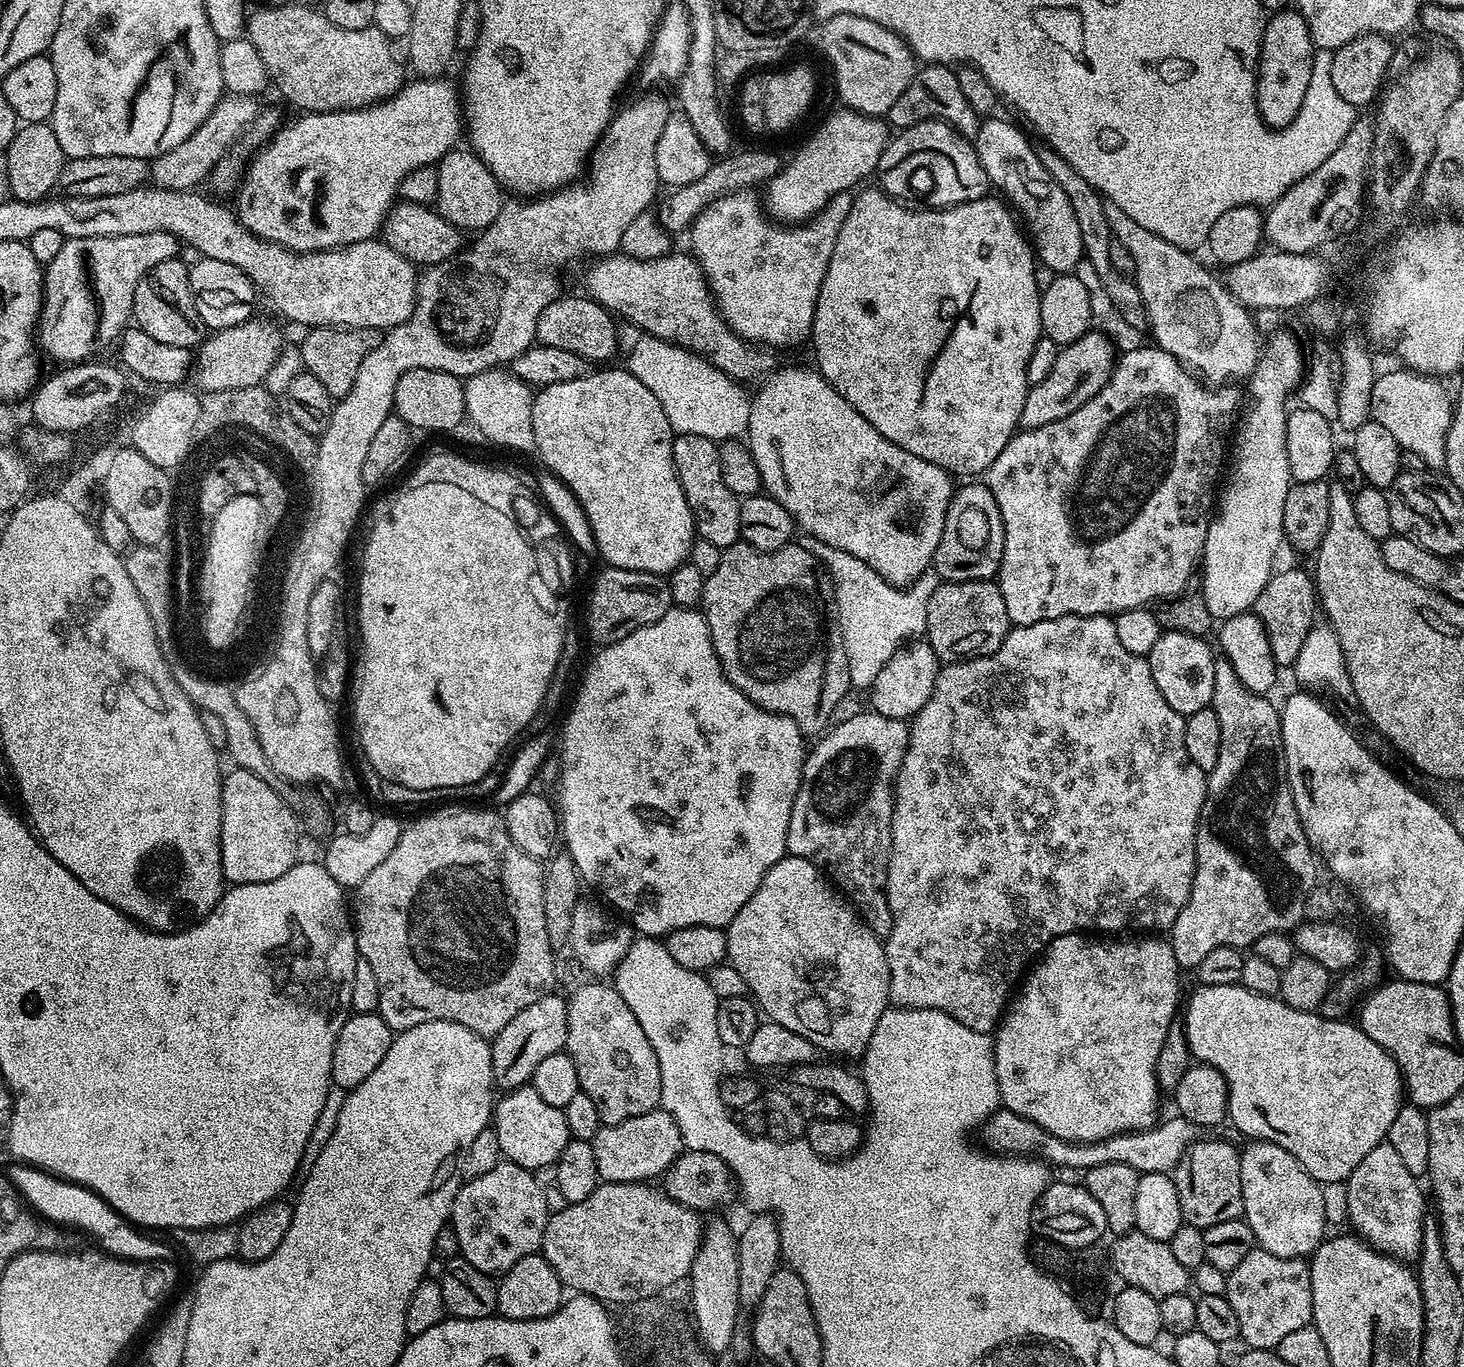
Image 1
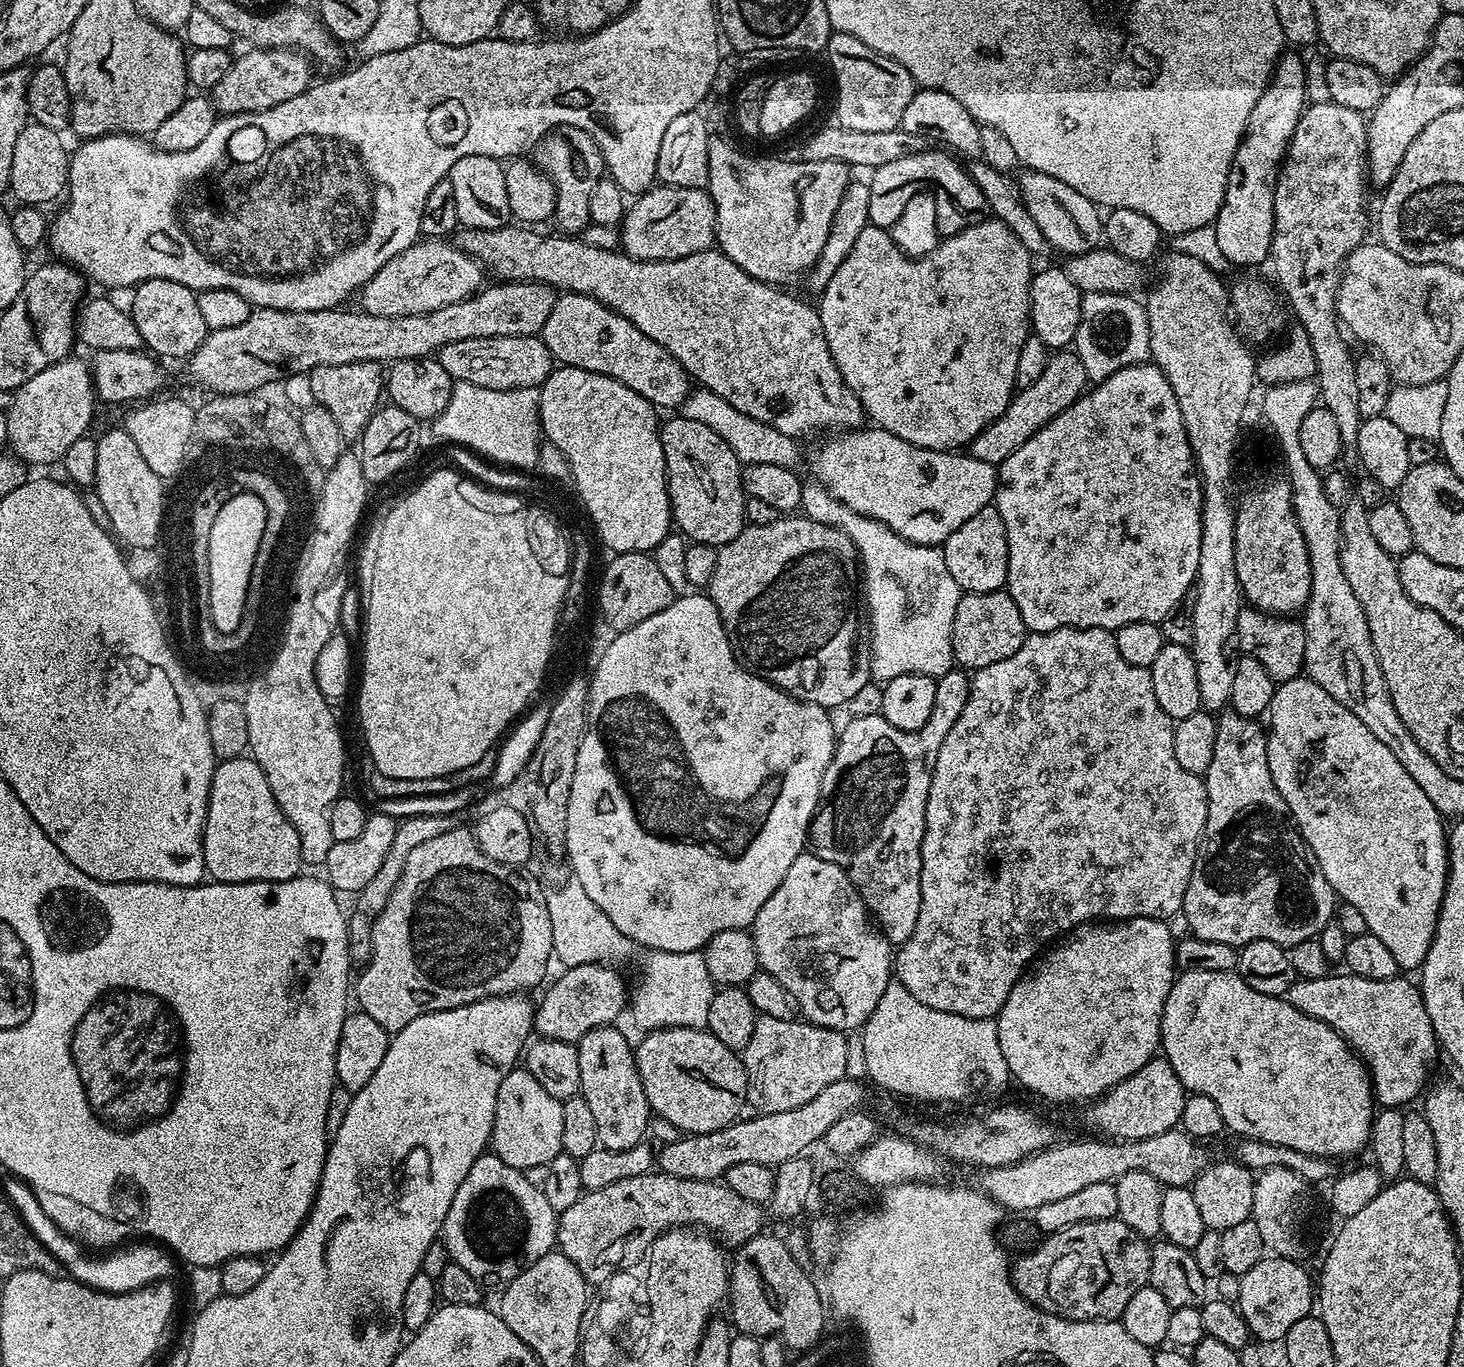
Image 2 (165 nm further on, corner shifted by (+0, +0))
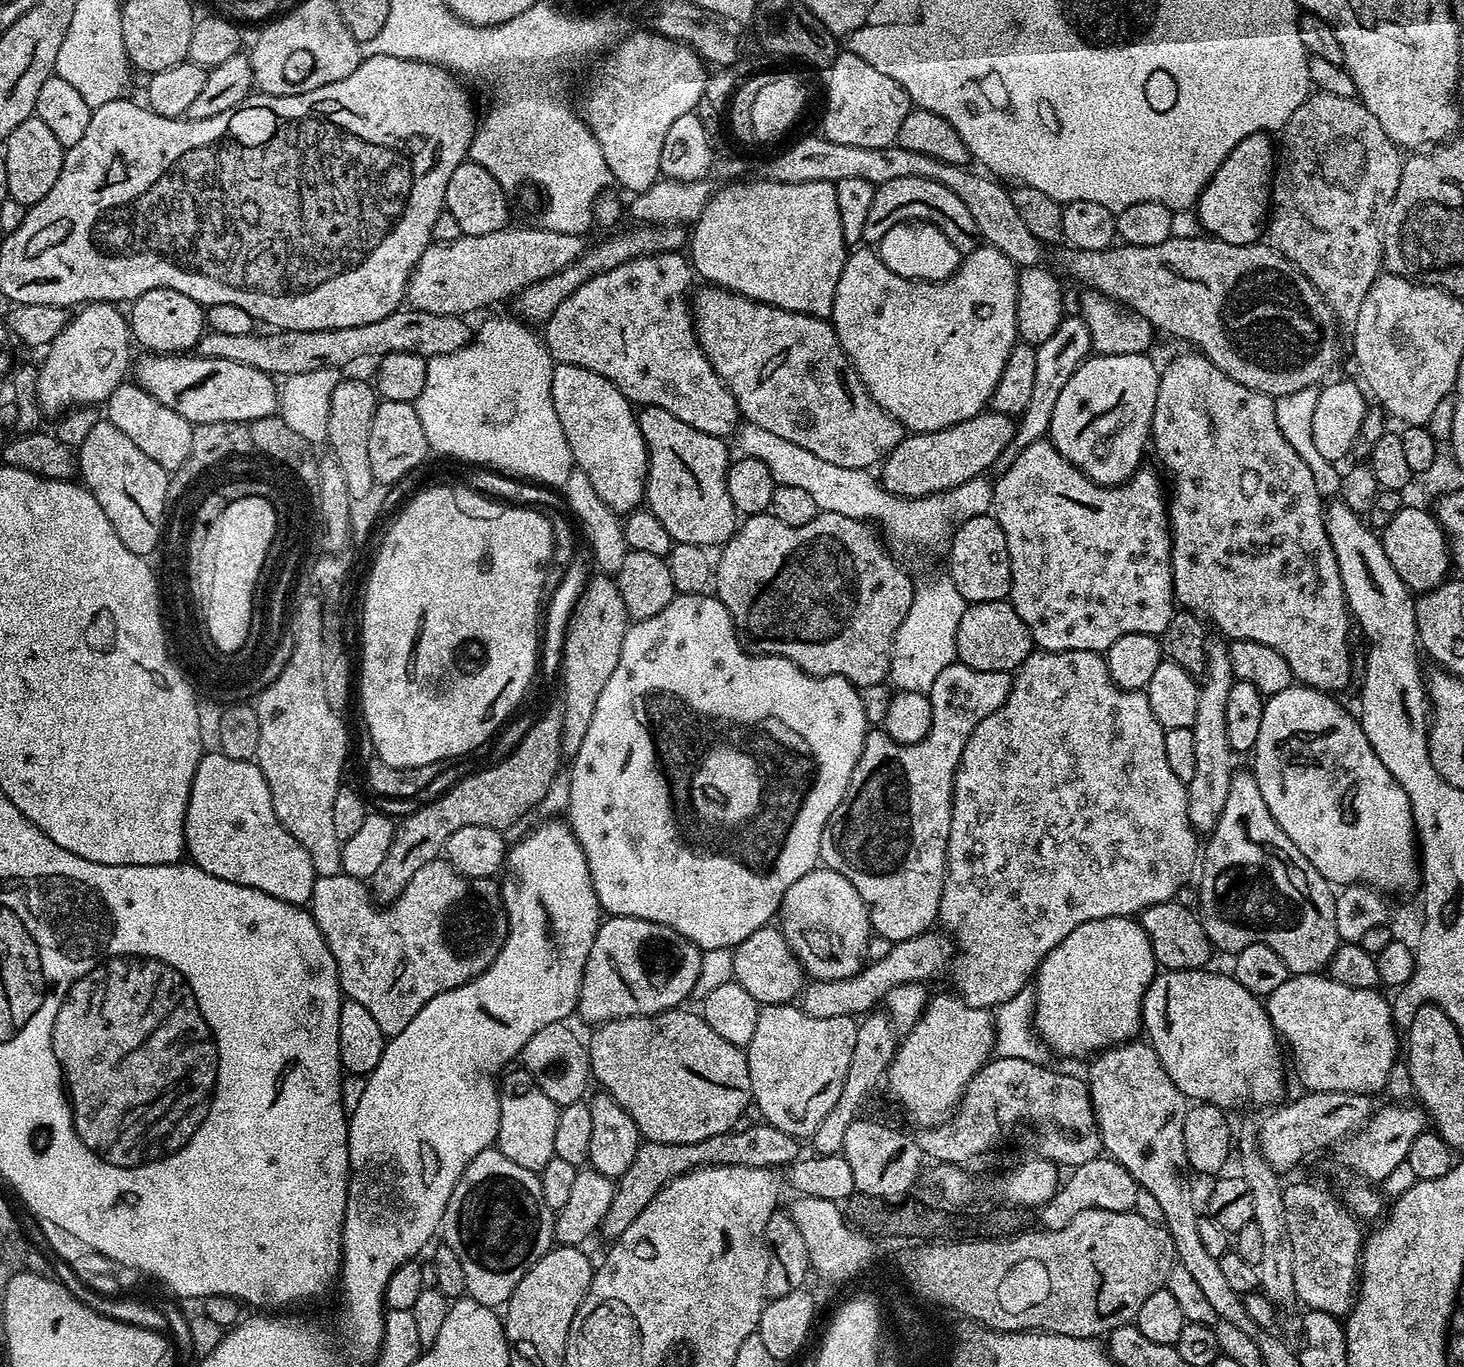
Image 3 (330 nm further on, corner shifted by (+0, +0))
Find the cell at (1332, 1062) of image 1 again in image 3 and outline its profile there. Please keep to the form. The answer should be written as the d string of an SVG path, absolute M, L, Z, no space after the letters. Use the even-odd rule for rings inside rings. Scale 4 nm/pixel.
M1204 968L1174 970L1173 972L1164 970L1154 977L1144 995L1142 1028L1145 1033L1148 1031L1148 1036L1146 1036L1147 1043L1151 1044L1152 1049L1158 1054L1158 1058L1162 1062L1166 1074L1170 1074L1170 1082L1174 1082L1174 1086L1178 1086L1178 1090L1182 1090L1182 1094L1188 1097L1189 1101L1217 1104L1219 1108L1225 1110L1232 1110L1232 1107L1236 1104L1236 1100L1249 1100L1252 1104L1272 1104L1268 1106L1279 1105L1285 1099L1284 1064L1286 1068L1286 1056L1282 1051L1282 1041L1276 1035L1276 1027L1272 1025L1268 1017L1265 1001L1261 997L1254 995L1250 990L1246 990L1246 986L1239 984L1235 976L1231 974L1223 976L1220 972L1208 971Z

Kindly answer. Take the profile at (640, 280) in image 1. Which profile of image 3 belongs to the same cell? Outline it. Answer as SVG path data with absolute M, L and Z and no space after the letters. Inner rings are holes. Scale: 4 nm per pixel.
M704 286L697 296L695 293L690 307L700 348L708 355L720 381L730 390L747 423L762 426L762 430L770 430L770 434L778 434L778 438L810 450L810 454L825 462L834 462L834 466L851 468L871 469L872 464L879 465L904 439L905 429L872 400L825 317L782 310L715 286Z

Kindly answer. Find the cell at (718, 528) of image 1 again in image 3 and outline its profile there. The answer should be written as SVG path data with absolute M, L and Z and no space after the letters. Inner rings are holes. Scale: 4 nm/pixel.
M649 404L641 407L636 421L648 451L648 481L644 487L647 511L652 512L654 518L662 522L662 526L666 526L666 534L670 534L670 538L677 544L693 544L706 549L711 549L712 544L727 544L738 527L738 511L727 489L730 465L728 448L724 445L727 443L714 434L694 430L692 424L682 422L682 418L674 418L674 414L670 414L670 410L662 410L662 406Z

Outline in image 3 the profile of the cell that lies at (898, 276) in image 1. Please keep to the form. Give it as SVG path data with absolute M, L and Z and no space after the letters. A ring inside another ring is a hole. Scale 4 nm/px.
M860 246L855 250L849 251L848 260L844 263L842 274L838 278L838 290L834 294L834 306L832 307L832 314L830 323L838 342L842 346L842 350L847 354L849 362L852 363L852 369L860 375L860 380L866 386L866 390L872 396L874 402L878 402L878 406L882 406L882 410L886 410L890 415L900 423L900 427L907 430L909 433L915 434L918 432L933 432L934 430L942 430L954 426L958 422L966 422L970 418L974 418L979 412L985 411L989 407L992 395L994 394L994 386L998 386L998 378L1002 378L1002 369L1006 366L1006 358L1010 358L1010 350L1018 343L1016 334L1016 323L1018 322L1018 266L1010 258L1006 258L1006 254L1002 254L1002 250L991 246L981 246L975 248L973 252L967 253L960 263L960 268L947 280L943 282L925 282L922 280L907 280L898 274L894 274L894 270L890 270L890 266L886 266L886 262L882 262L882 258L871 247Z

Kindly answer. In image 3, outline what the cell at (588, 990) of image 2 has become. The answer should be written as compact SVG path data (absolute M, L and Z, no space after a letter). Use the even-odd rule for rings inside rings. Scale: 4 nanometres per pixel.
M608 916L601 923L594 938L594 946L590 946L576 1012L591 1026L605 1024L608 1020L621 1020L627 1016L653 1016L659 1012L669 1012L671 1008L681 1007L685 1003L683 1000L695 993L701 970L701 949L694 942L682 938L682 934L670 926L646 922L642 918Z

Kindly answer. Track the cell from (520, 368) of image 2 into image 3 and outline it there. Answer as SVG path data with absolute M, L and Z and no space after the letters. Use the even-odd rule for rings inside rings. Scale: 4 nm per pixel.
M408 306L403 310L391 312L378 322L366 322L366 326L331 328L317 332L272 330L267 333L269 336L259 336L255 331L241 335L205 331L200 337L198 352L206 358L226 358L226 362L254 366L273 378L283 378L306 374L306 370L318 370L322 367L340 370L343 369L343 364L360 360L363 356L379 358L395 352L409 352L431 358L454 354L454 350L467 344L474 335L473 329L468 329L468 322L462 316L419 312L417 308Z

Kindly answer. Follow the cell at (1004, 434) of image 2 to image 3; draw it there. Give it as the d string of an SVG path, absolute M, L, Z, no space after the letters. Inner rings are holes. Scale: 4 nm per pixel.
M985 410L949 428L905 435L899 446L884 457L878 479L887 492L909 498L934 496L949 488L957 488L992 468L998 454L1010 445L1016 426L1017 421L1013 417Z

